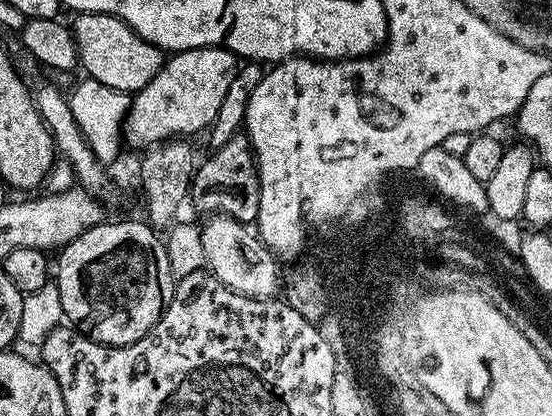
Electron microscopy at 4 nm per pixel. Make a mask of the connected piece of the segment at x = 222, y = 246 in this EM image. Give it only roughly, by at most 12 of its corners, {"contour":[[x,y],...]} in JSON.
{"contour":[[209,216],[211,273],[259,301],[282,289],[278,258],[255,228]]}

